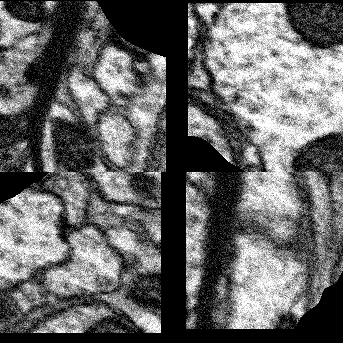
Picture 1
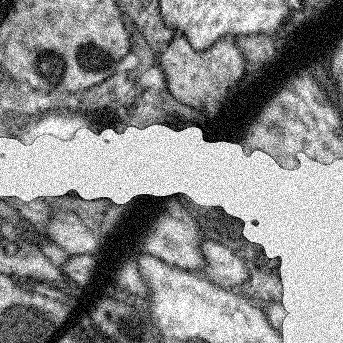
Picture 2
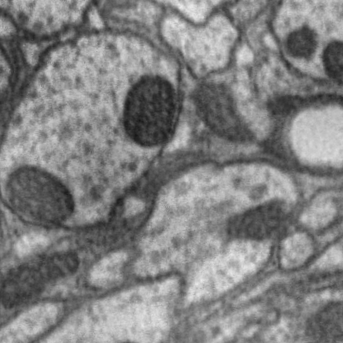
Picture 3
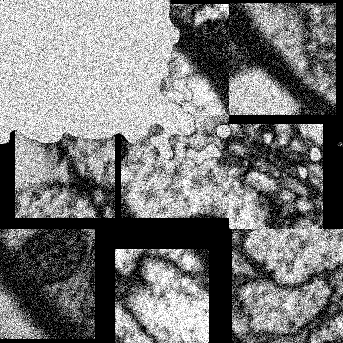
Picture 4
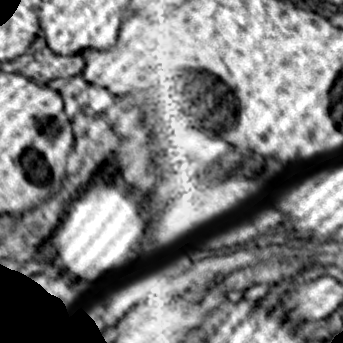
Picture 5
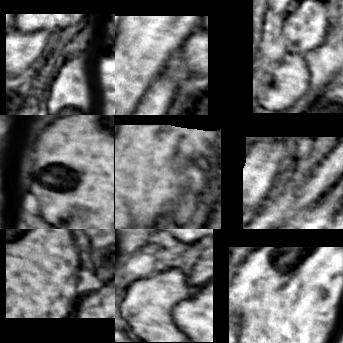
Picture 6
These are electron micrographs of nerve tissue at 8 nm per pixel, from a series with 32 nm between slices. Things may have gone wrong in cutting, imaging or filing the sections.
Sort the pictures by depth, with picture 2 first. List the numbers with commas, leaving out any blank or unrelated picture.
2, 3, 5, 1, 6, 4

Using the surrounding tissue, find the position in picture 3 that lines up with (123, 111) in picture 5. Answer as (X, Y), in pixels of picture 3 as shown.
(235, 80)

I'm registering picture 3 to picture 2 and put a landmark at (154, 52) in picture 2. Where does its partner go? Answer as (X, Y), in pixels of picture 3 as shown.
(246, 27)

